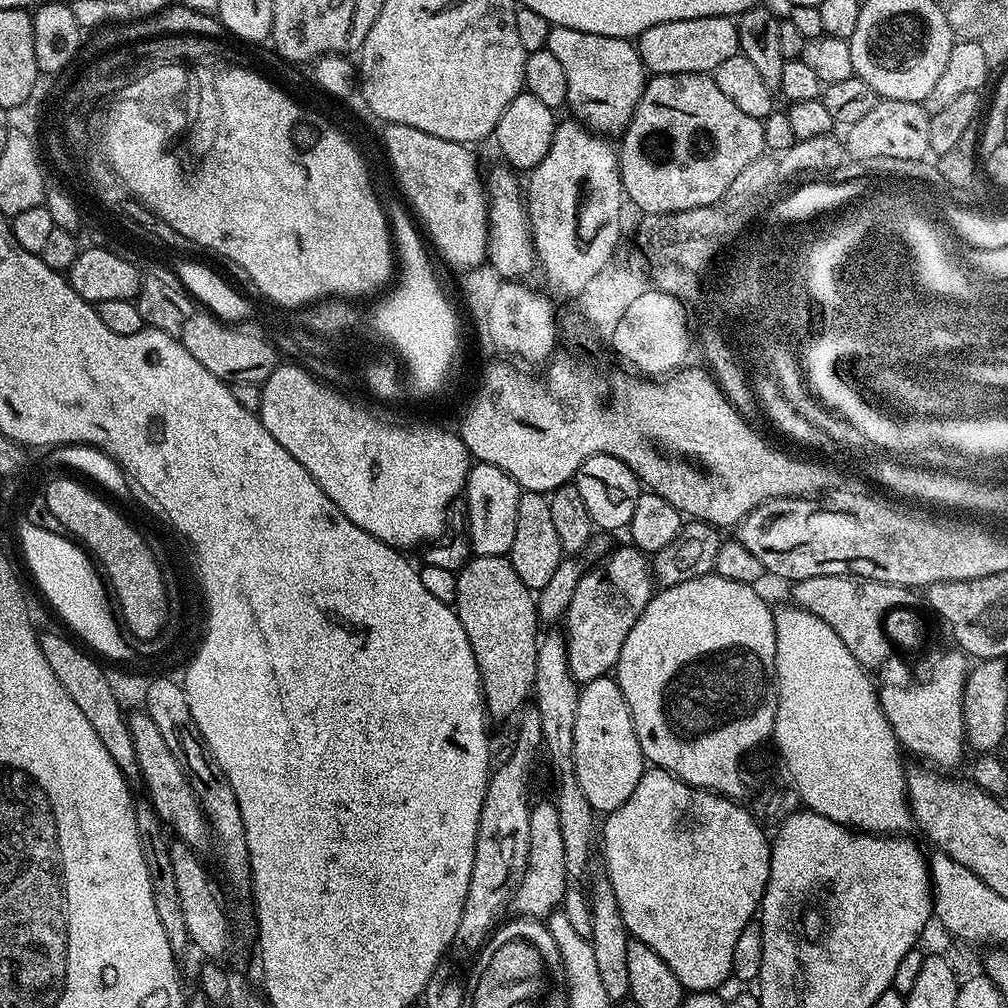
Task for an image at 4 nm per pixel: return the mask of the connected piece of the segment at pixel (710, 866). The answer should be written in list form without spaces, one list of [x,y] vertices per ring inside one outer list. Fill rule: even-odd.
[[[649,767],[638,782],[638,786],[634,786],[634,794],[630,794],[630,798],[626,798],[626,802],[622,802],[618,810],[609,812],[603,817],[602,848],[604,844],[605,868],[603,871],[614,890],[614,898],[618,898],[618,910],[622,910],[622,922],[626,922],[629,937],[650,946],[650,950],[654,950],[654,954],[658,954],[658,958],[662,958],[662,962],[666,962],[666,966],[674,970],[674,978],[678,978],[678,982],[689,993],[719,989],[719,984],[732,976],[734,946],[738,943],[738,934],[742,934],[742,930],[746,930],[746,926],[753,923],[754,917],[759,913],[766,882],[770,878],[772,846],[769,833],[766,834],[760,829],[761,821],[753,816],[735,799],[720,796],[716,792],[707,792],[704,788],[692,788],[666,770]]]

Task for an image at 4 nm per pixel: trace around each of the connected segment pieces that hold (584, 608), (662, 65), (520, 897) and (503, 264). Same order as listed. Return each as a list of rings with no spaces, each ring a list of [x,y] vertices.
[[[630,544],[616,549],[600,566],[585,571],[564,615],[567,662],[577,683],[588,683],[615,669],[626,635],[653,595],[649,559]]]
[[[707,16],[689,20],[671,20],[650,26],[641,36],[635,37],[634,43],[640,61],[649,73],[662,74],[705,74],[715,73],[726,58],[740,55],[736,20],[730,16]]]
[[[533,803],[531,810],[528,869],[512,895],[510,908],[524,918],[546,918],[563,905],[564,894],[570,887],[570,877],[566,870],[566,854],[562,851],[562,826],[558,823],[555,803]]]
[[[497,162],[486,172],[486,195],[488,197],[488,258],[494,271],[508,282],[520,282],[538,268],[536,248],[532,245],[532,227],[528,221],[528,205],[522,180],[509,165]]]

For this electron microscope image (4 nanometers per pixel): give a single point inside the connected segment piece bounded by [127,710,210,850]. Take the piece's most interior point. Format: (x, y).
(172, 797)

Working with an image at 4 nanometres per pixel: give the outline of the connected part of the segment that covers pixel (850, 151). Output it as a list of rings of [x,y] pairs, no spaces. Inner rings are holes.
[[[877,99],[874,110],[869,110],[862,118],[858,118],[858,122],[847,125],[846,132],[846,152],[849,157],[916,162],[929,155],[930,113],[921,102]]]

